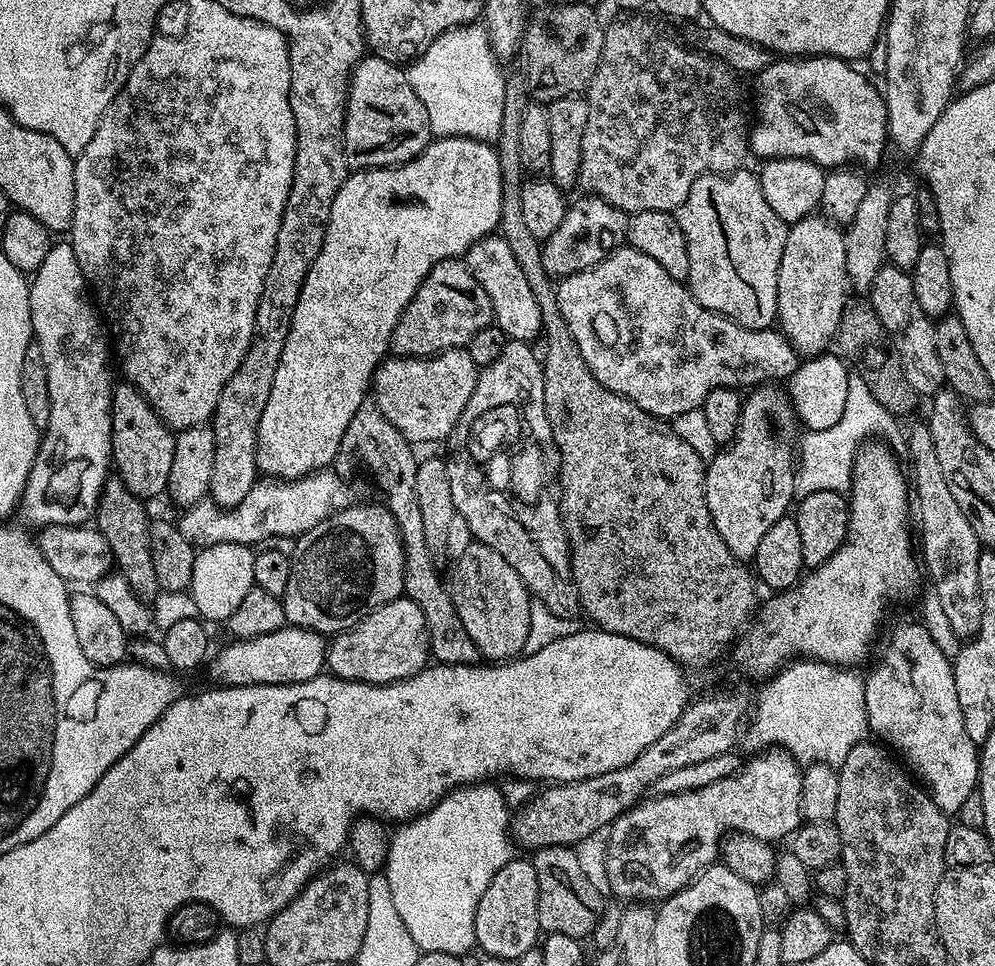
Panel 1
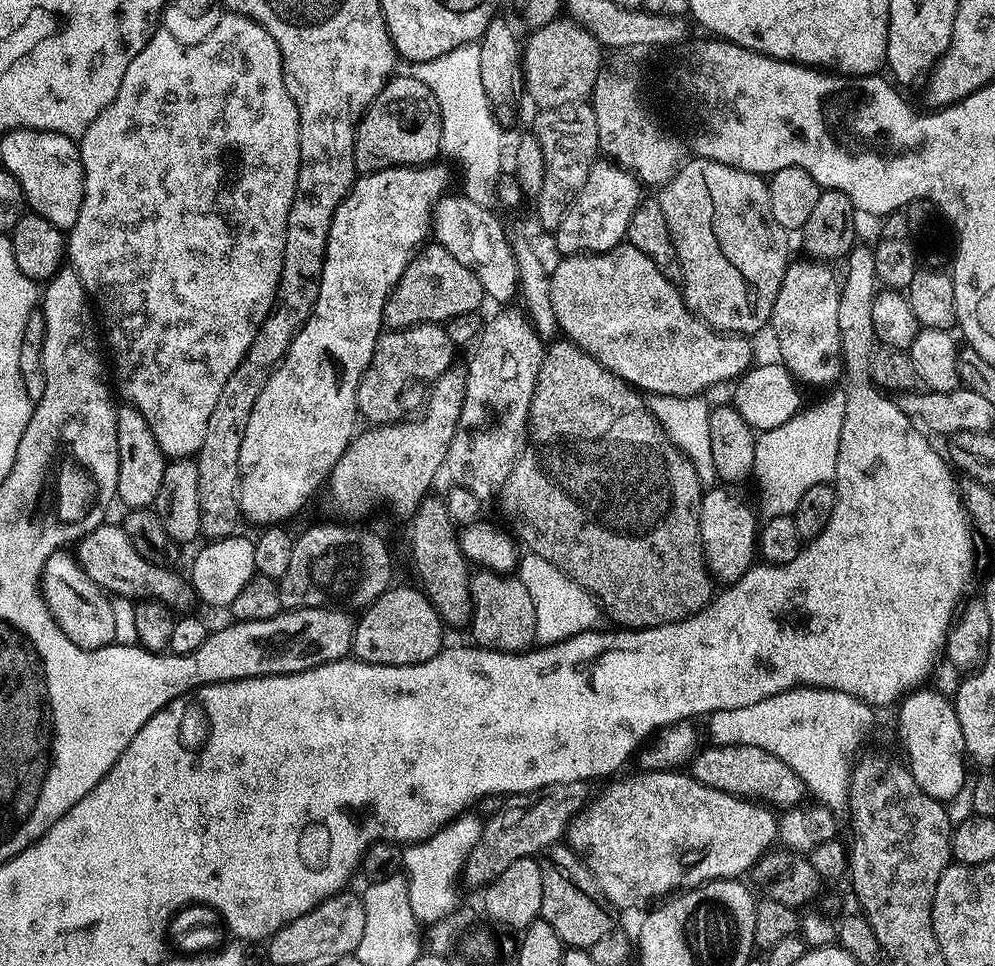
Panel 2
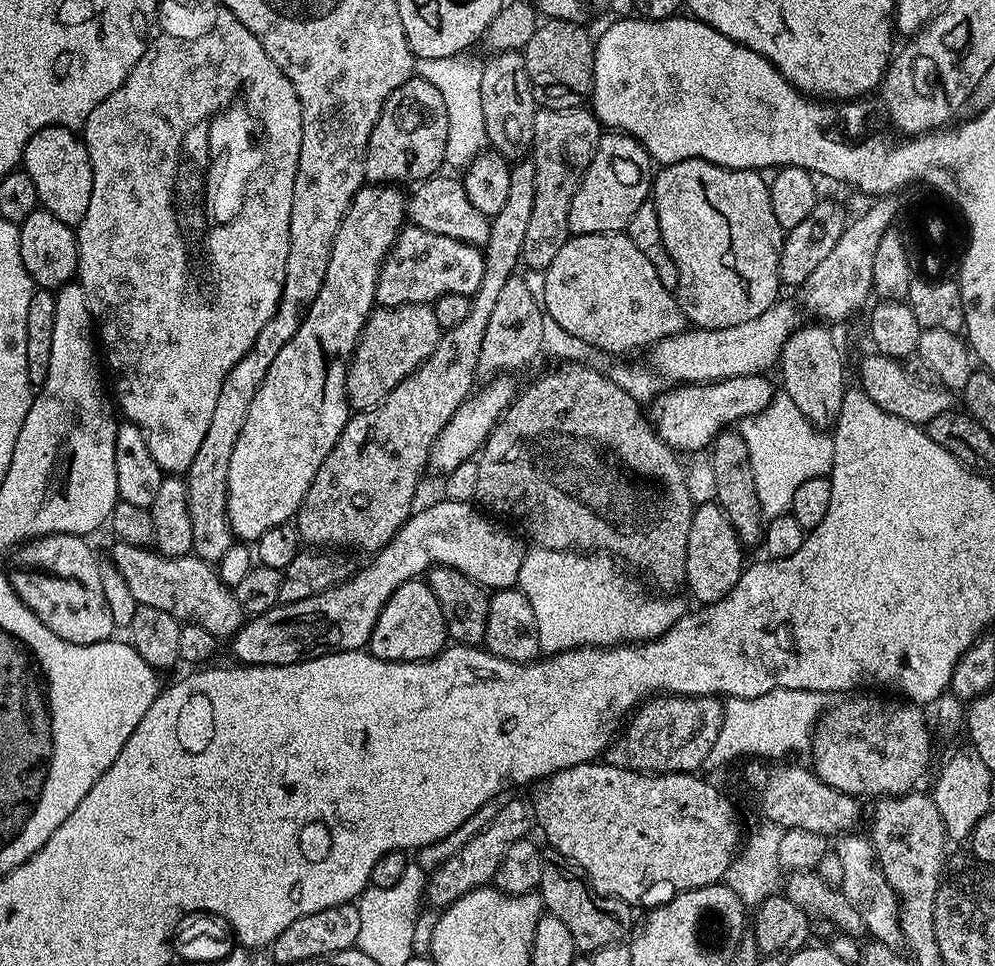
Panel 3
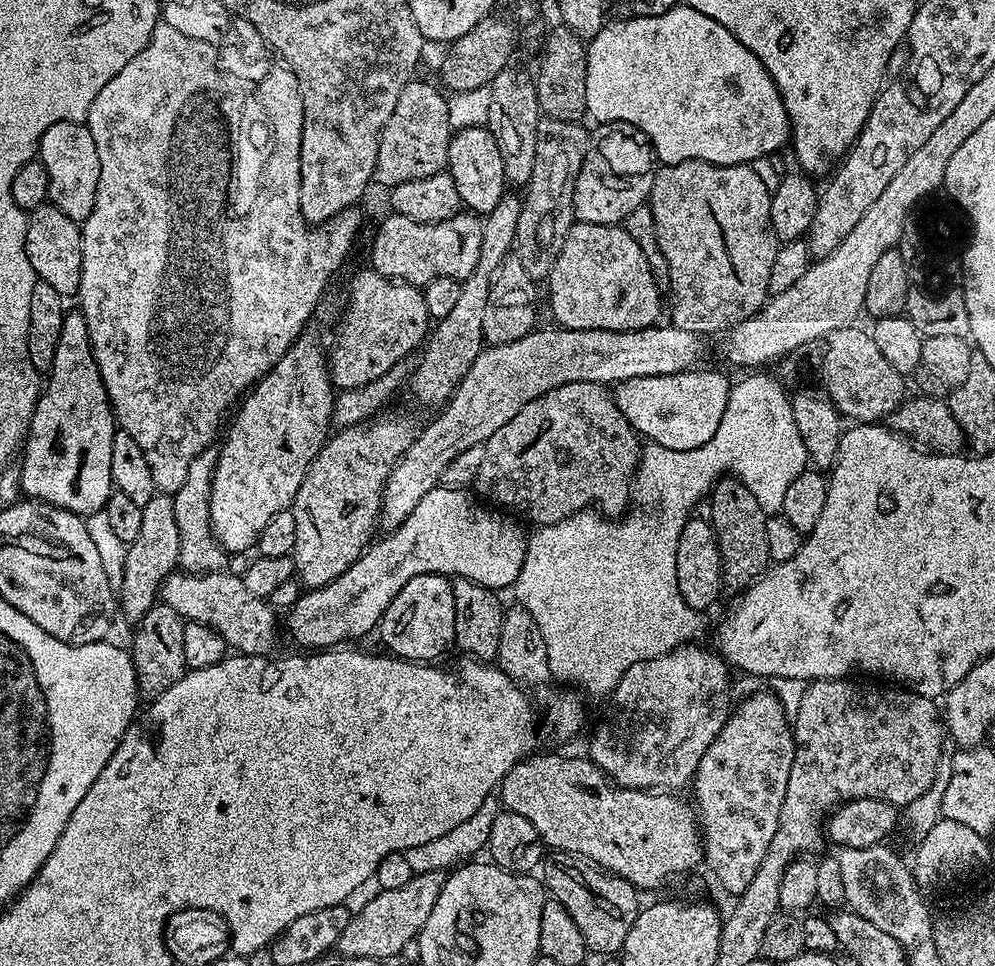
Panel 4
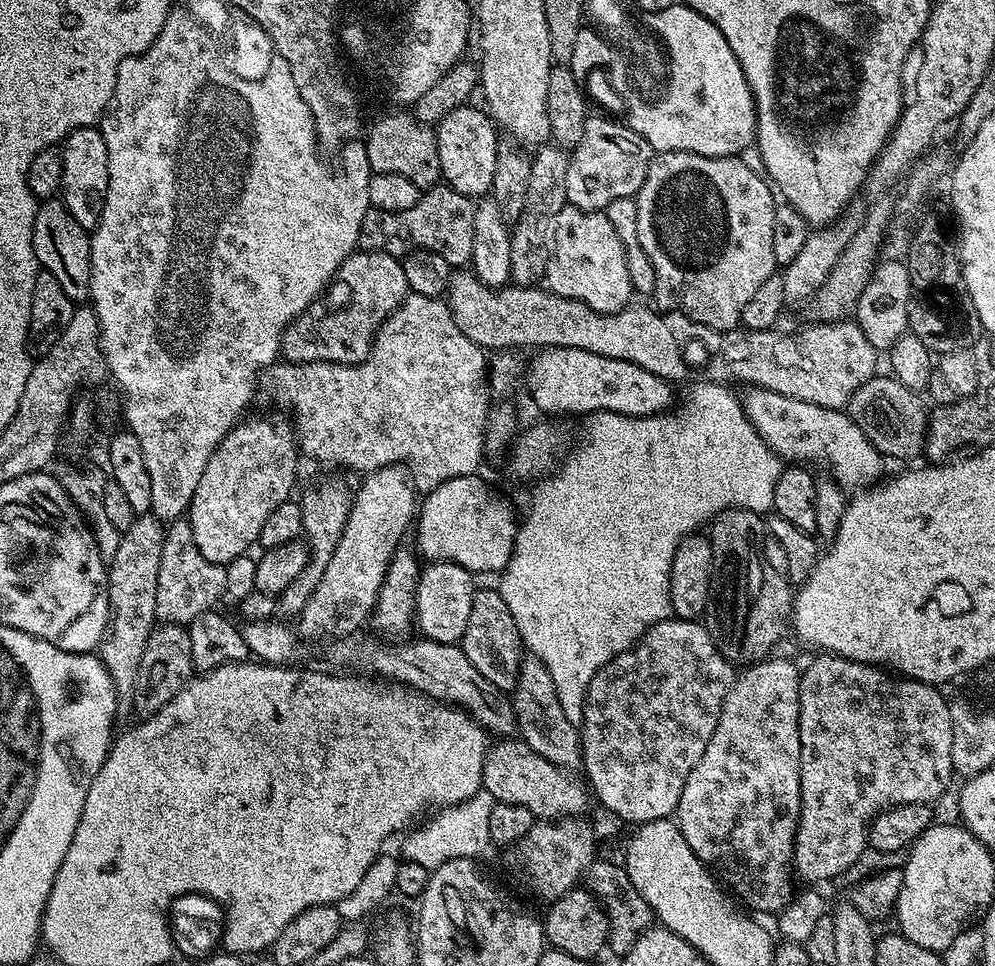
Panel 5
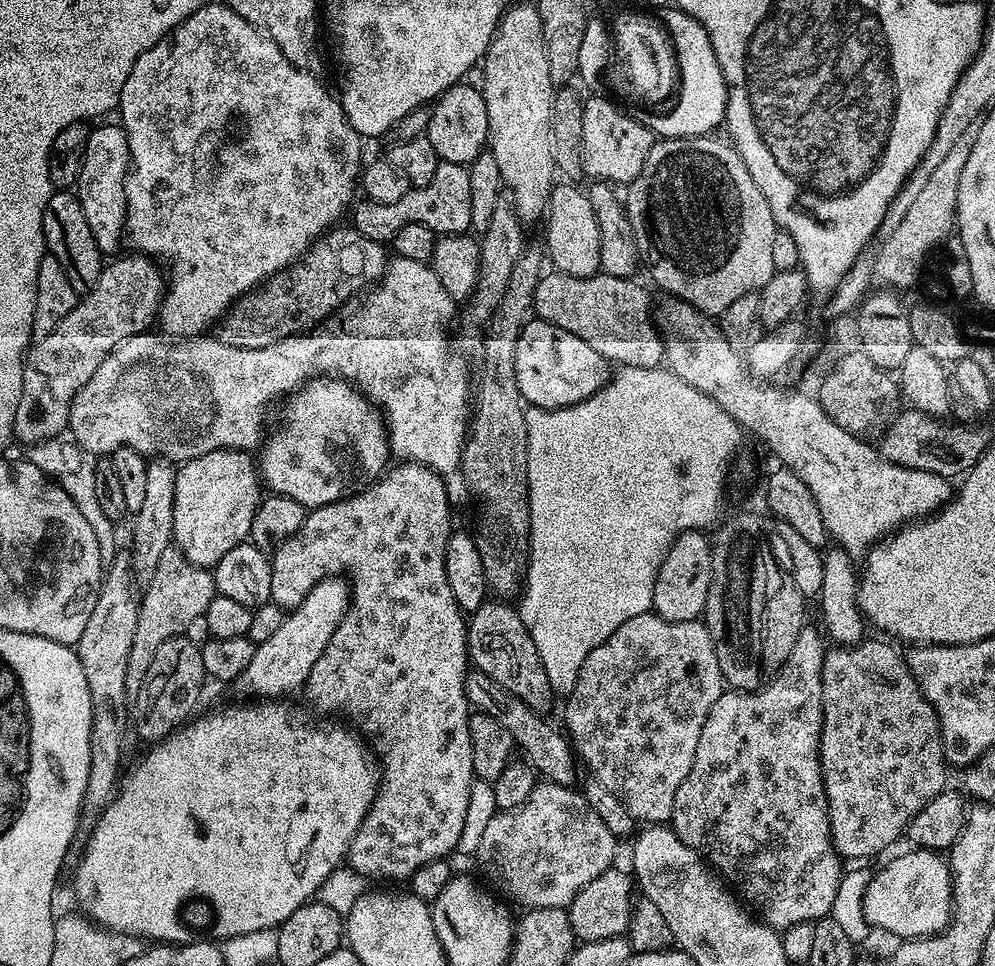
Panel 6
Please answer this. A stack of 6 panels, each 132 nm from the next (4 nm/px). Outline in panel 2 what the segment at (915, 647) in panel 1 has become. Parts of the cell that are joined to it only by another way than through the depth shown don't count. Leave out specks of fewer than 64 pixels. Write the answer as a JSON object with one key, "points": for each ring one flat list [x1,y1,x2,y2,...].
{"points":[[921,686,907,693,899,701,896,710,896,728,900,731,900,744,908,755,906,767,914,782,918,782,918,786,930,794,930,798,941,802,954,799,963,788,965,791,969,779,966,738,962,738,962,726,958,726,955,703,941,692]]}

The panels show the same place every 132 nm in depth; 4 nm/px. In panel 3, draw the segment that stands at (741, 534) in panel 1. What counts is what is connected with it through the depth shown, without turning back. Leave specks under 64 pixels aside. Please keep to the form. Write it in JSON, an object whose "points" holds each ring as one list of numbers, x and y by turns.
{"points":[[697,504,692,509,690,522,690,536,686,538,686,574,684,581,686,588,692,591,692,596,701,605,713,604,722,599,738,582,744,573,746,559,744,560,745,545,741,544,740,536,730,526,730,520,720,509,719,504]]}

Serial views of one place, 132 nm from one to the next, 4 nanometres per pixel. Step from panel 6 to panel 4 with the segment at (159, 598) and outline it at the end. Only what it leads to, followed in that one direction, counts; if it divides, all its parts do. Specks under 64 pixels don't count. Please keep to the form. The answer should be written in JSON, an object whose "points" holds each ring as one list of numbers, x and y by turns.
{"points":[[216,446,202,450,202,454,190,462,190,471,182,481,182,486,177,492,171,493,174,519,178,522,178,564,183,571,191,572,193,576,203,572,222,572,228,568,229,553,220,547,210,522,210,492,219,453,220,449]]}

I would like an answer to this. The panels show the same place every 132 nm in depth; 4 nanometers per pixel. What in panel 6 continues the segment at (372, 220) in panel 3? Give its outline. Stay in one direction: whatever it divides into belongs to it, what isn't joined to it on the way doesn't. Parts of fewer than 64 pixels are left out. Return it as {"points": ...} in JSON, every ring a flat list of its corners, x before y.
{"points":[[235,448,214,450,210,454,202,454,193,460,185,460,176,468,174,484,174,530,172,538,175,547,190,558,198,566,209,570,215,568,229,550,245,543,250,537,250,526,254,522,254,514,262,499,262,477,258,464,252,460,247,451]]}

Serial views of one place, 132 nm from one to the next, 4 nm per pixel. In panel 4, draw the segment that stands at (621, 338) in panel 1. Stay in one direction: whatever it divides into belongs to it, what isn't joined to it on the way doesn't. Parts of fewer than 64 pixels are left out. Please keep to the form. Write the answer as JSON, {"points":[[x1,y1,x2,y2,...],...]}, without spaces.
{"points":[[573,223,572,229,562,242,562,250,554,266,546,274,548,280,548,304,552,307,552,316,557,325,570,330,638,330,650,328,660,316,662,294,654,286,650,266,642,249,634,243,634,238,626,234,618,224,582,224]]}

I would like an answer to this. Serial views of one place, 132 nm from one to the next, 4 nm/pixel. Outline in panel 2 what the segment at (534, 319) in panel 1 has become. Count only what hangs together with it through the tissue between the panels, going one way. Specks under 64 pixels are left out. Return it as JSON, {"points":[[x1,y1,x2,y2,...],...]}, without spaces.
{"points":[[453,194,441,197,439,203,434,209,434,240,446,250,450,250,450,254,454,254,454,258,458,258,458,262,462,262,462,266,466,266,478,278,478,282,482,286,485,297,489,301,497,300,500,306,504,306,507,300,517,299,518,289,520,286,518,266,515,264,514,254,511,252,510,242,504,233,505,225,502,223,501,217,498,218,488,208,483,208,476,200,471,200,468,196,452,196]]}

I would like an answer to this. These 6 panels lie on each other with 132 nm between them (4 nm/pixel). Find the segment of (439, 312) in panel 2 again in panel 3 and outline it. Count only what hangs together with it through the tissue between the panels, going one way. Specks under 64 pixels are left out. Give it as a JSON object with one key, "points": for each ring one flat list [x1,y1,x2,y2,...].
{"points":[[405,226,400,229,394,246,380,267,376,304,382,308,397,308,407,304,432,306,446,294,473,297,478,286,482,286,483,273,484,253,477,245,446,238,446,234]]}

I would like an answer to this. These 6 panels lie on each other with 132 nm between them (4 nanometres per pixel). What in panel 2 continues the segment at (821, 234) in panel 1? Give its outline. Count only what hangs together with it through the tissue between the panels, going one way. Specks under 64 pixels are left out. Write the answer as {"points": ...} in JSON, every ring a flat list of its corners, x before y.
{"points":[[816,258,793,259,782,278,770,329,776,335,779,359,785,368,803,385,828,384,832,386,842,376,842,353,838,334,838,298,841,281,831,272,827,263]]}

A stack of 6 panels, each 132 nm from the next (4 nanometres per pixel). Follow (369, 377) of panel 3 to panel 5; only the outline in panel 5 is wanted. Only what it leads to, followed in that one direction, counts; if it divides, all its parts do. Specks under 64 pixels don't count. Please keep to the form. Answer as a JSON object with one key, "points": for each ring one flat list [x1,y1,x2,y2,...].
{"points":[[357,250,342,262,342,266,332,277,332,283,316,297,311,306,301,316,296,316,280,339,280,356,289,364,360,364,372,352,372,340,384,320,409,295,406,274,397,257,385,252]]}

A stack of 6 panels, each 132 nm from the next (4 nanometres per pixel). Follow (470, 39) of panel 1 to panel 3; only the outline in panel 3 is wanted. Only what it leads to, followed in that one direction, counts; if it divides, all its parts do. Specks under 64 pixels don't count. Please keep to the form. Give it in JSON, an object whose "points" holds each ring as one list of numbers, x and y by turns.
{"points":[[461,54,450,58,426,58,425,60,416,60,414,64,415,75,421,80,430,82,430,86,434,86,434,90,438,90,438,94,442,94,442,102,448,104,448,129,446,130,446,154,444,159,449,169,463,170,467,168,469,164,474,162,476,156,485,151,488,144,488,135,480,118,481,67,481,61,476,61,472,54]]}

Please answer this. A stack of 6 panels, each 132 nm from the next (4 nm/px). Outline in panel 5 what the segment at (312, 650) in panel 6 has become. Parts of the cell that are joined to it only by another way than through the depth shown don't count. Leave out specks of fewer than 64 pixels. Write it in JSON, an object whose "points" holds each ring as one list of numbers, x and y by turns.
{"points":[[391,464,376,468,361,480,364,481,360,489,355,489,342,538,338,538,334,555,322,573,322,582,318,582,318,590,310,594,310,602,306,602,298,617,301,637,335,638,361,631,375,609,392,555,401,547,403,540,400,539,407,532,409,535,413,527,418,512,418,492,403,467]]}

